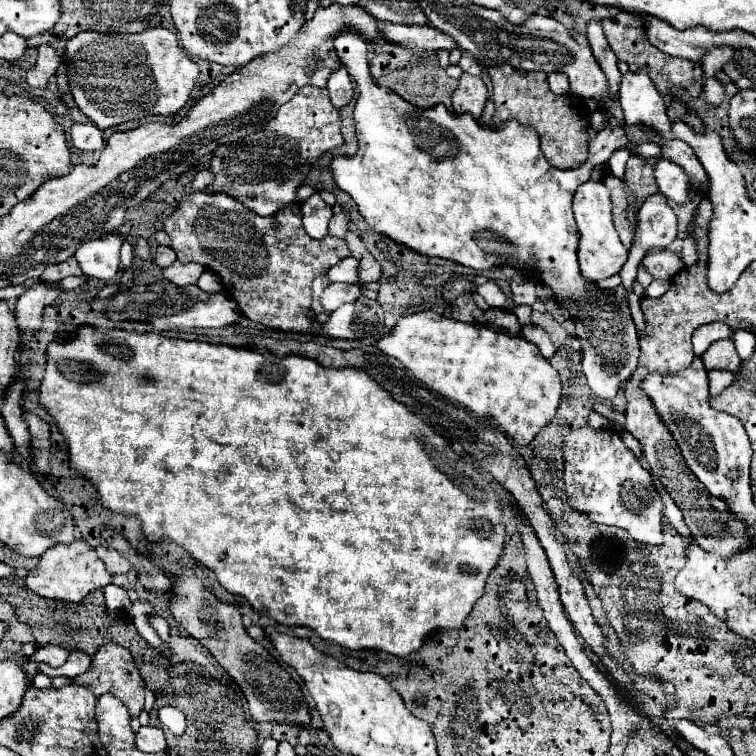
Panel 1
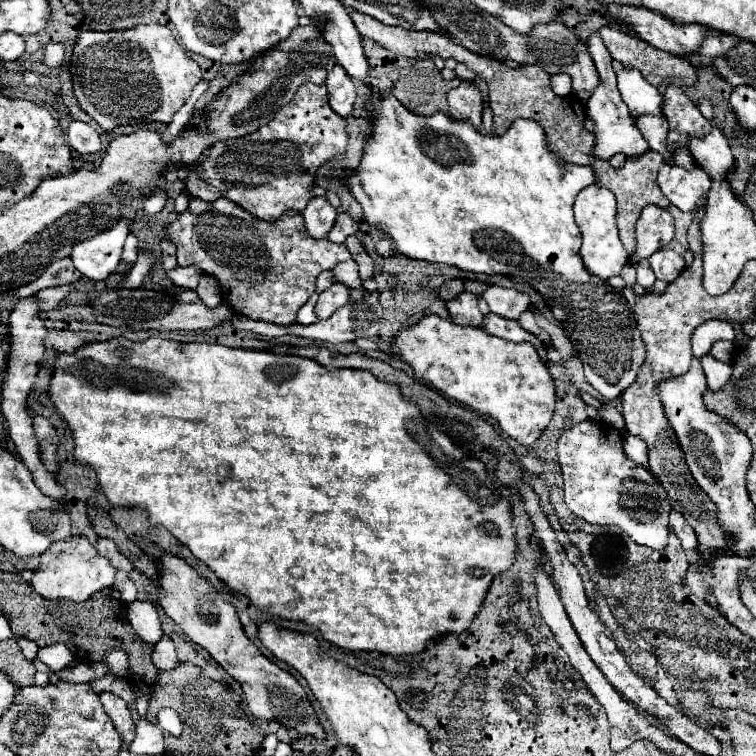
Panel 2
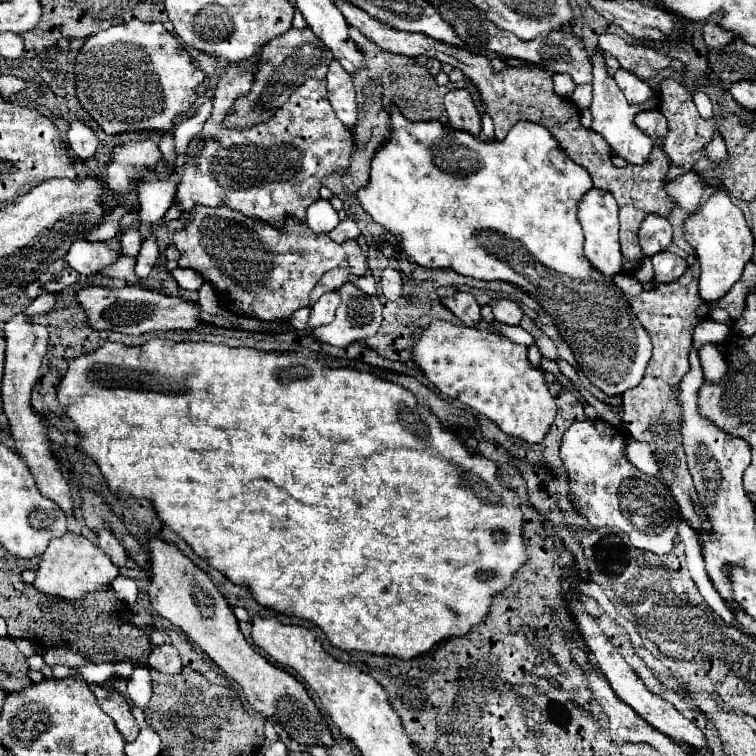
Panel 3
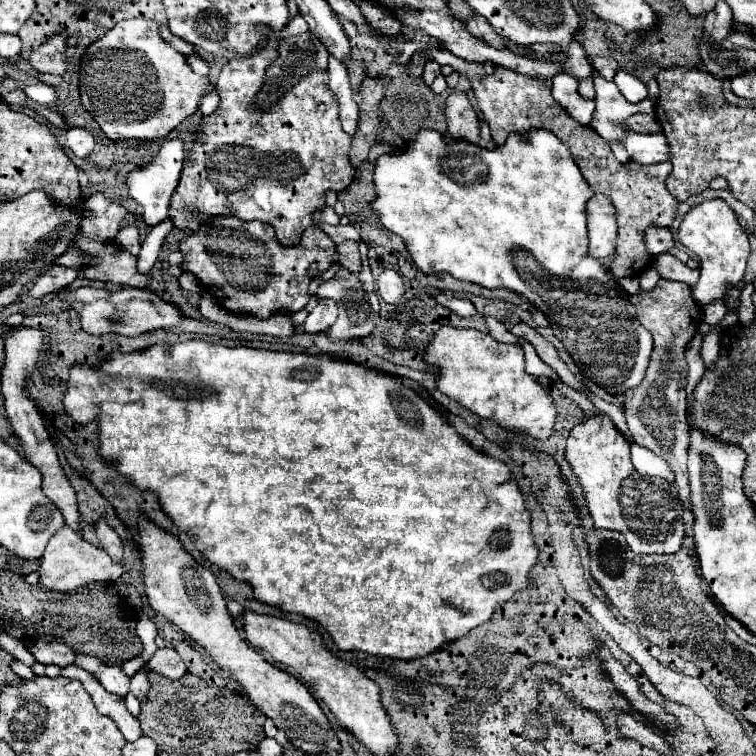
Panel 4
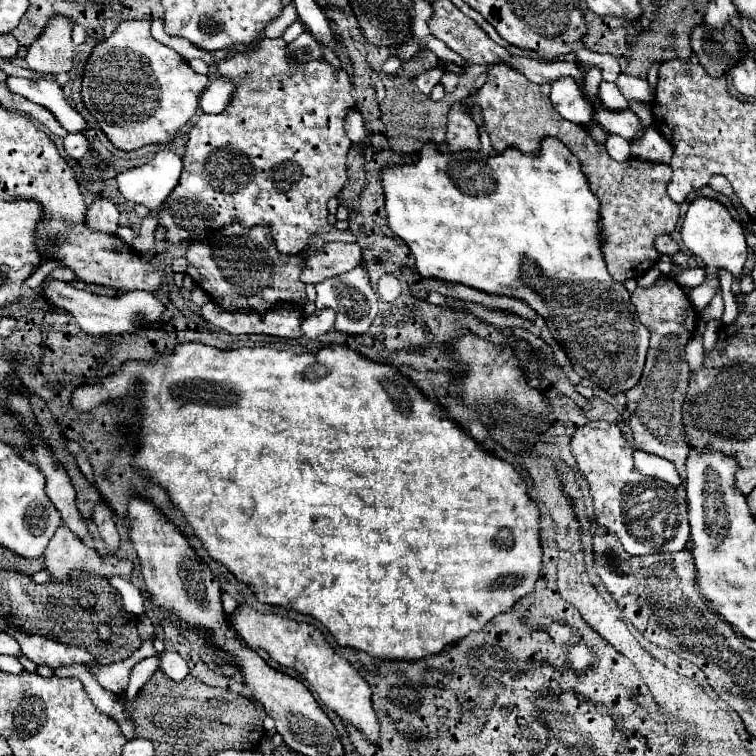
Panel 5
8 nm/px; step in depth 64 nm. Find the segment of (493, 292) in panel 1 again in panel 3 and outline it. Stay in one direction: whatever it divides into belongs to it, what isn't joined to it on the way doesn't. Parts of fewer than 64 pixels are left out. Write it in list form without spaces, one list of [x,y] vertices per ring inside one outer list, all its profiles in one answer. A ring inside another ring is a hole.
[[[512,298],[490,300],[490,306],[492,306],[492,312],[494,312],[494,318],[504,322],[504,324],[518,324],[522,320],[522,316],[524,316],[522,308]]]

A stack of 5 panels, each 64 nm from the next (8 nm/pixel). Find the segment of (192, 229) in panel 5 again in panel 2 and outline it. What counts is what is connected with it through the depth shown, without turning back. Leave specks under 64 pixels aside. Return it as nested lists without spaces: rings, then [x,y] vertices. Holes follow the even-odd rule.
[[[304,84],[270,124],[258,128],[254,134],[226,142],[222,148],[210,148],[198,174],[194,174],[194,170],[188,172],[186,190],[208,202],[226,196],[268,222],[280,218],[286,210],[302,212],[312,198],[310,188],[318,166],[346,150],[344,128],[344,118],[328,104],[326,86]]]

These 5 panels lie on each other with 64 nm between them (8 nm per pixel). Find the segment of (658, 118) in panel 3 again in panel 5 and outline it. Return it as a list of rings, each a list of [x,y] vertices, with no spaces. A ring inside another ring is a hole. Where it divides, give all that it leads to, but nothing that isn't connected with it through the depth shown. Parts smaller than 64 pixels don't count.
[[[596,110],[594,120],[602,122],[602,126],[610,130],[610,134],[618,134],[626,140],[634,138],[636,132],[642,130],[640,118],[632,110],[626,110],[626,114],[606,114],[606,110]]]

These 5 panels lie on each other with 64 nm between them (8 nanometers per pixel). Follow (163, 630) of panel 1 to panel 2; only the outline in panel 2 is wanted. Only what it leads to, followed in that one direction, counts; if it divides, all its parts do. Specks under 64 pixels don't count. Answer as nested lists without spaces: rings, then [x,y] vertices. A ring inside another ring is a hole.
[[[162,634],[160,642],[154,646],[154,664],[160,666],[160,670],[170,670],[170,668],[178,666],[174,642],[166,634]]]

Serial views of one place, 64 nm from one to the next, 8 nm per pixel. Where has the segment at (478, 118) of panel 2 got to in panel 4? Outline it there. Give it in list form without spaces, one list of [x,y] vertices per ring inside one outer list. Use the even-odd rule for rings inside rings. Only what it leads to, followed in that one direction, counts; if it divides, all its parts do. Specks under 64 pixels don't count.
[[[452,92],[446,98],[446,120],[452,138],[466,138],[480,144],[480,122],[466,92]]]

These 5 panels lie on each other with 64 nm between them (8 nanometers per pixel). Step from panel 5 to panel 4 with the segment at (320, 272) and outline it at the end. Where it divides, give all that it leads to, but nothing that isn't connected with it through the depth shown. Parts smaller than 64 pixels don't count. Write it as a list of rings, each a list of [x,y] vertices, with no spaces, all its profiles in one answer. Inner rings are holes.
[[[344,242],[338,246],[338,252],[340,252],[340,258],[342,258],[342,266],[348,268],[352,274],[360,274],[360,268],[362,268],[362,260],[360,260],[360,252],[358,252],[358,246],[356,244],[350,244],[350,242]]]

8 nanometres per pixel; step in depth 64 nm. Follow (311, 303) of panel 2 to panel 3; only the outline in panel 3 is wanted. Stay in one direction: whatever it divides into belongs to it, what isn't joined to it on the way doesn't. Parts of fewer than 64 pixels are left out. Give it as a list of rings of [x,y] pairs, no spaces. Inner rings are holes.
[[[306,306],[298,309],[290,318],[289,323],[294,326],[294,328],[303,330],[308,327],[308,320],[310,315],[311,307]]]

